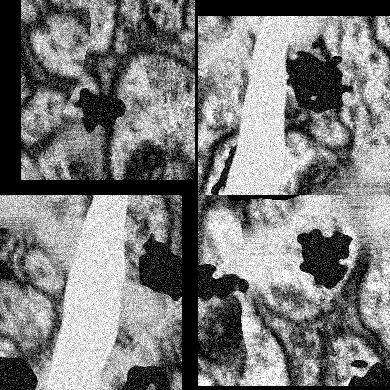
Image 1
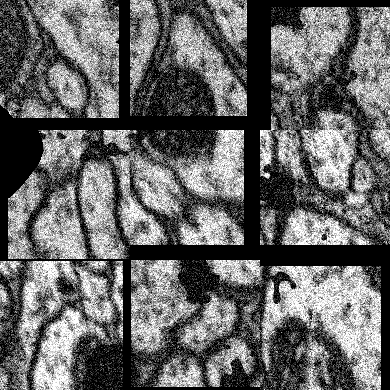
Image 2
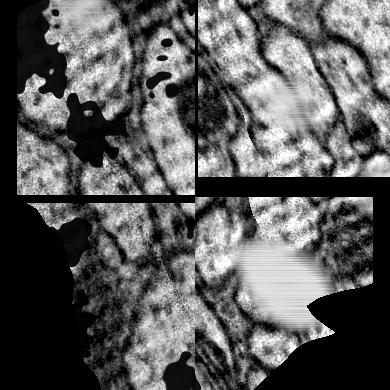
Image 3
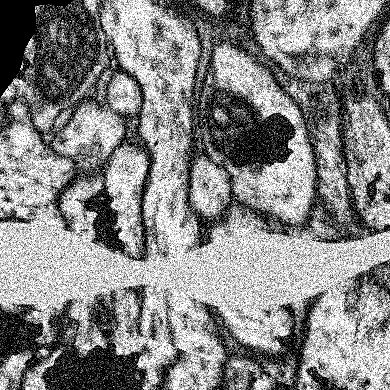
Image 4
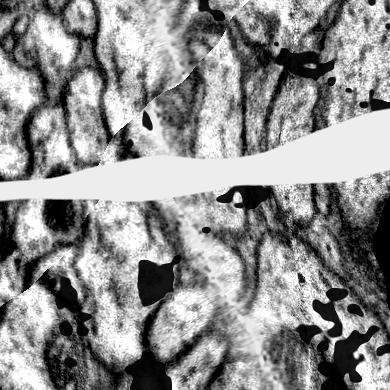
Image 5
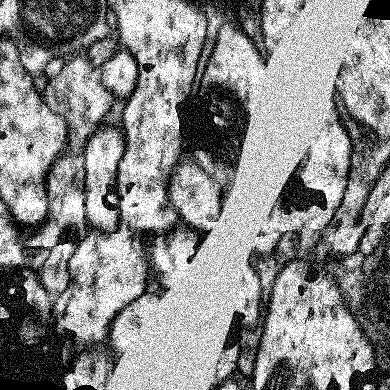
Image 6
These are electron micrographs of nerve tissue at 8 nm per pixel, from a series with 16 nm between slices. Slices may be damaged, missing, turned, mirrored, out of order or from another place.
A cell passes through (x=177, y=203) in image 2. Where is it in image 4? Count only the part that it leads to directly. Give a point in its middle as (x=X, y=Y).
(x=208, y=189)

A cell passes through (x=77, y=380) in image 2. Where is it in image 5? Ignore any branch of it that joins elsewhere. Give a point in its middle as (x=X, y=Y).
(x=42, y=362)

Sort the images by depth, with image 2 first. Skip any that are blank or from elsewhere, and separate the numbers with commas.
2, 1, 4, 3, 6, 5

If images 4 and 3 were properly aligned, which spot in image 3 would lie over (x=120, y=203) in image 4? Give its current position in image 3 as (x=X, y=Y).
(x=310, y=79)

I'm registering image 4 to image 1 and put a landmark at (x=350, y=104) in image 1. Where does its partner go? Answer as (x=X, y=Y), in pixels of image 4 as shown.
(x=152, y=309)

